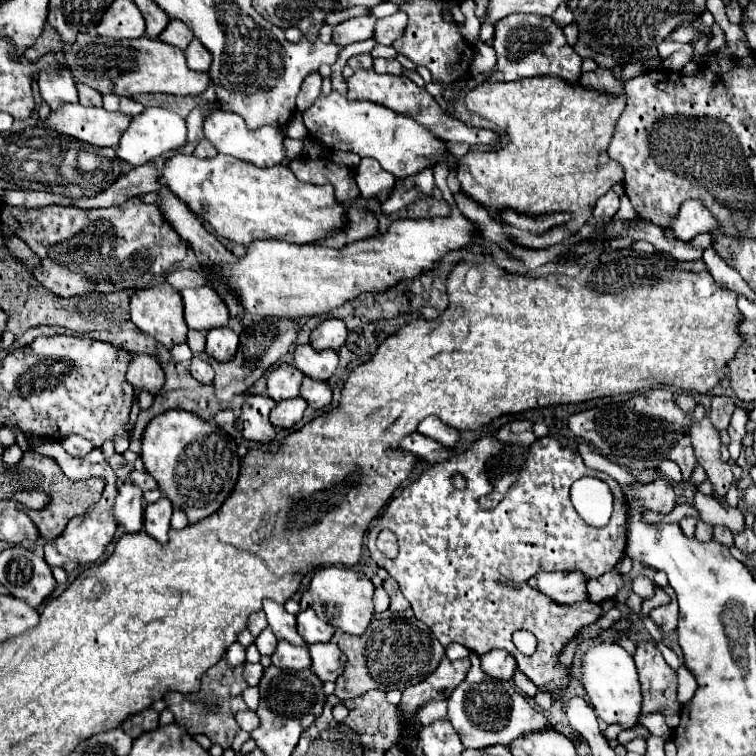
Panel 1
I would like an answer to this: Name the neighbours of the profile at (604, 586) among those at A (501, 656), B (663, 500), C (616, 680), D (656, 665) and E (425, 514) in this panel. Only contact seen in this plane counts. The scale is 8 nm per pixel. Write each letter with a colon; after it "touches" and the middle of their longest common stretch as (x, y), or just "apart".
A: apart
B: apart
C: apart
D: apart
E: touches (602, 574)

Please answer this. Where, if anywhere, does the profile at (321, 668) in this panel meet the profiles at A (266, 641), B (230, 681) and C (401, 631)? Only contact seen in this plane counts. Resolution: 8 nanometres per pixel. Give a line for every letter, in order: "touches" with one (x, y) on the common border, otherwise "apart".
A: apart
B: apart
C: touches (345, 661)

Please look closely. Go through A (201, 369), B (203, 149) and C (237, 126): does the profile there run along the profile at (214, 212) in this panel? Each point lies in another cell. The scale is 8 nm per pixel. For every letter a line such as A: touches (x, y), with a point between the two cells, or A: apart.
A: apart
B: touches (204, 158)
C: touches (249, 163)

